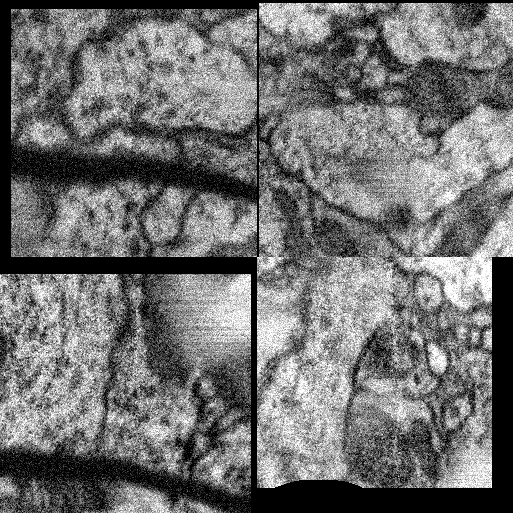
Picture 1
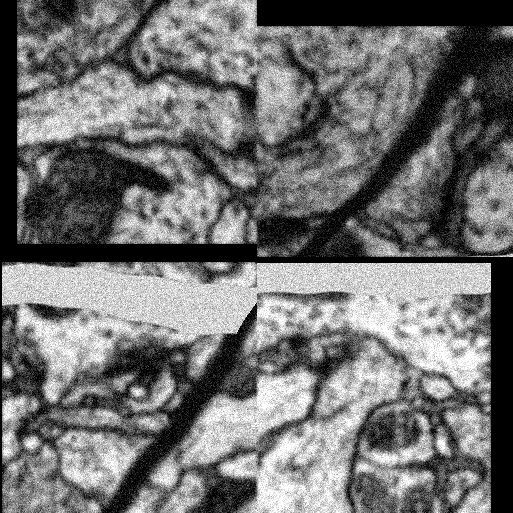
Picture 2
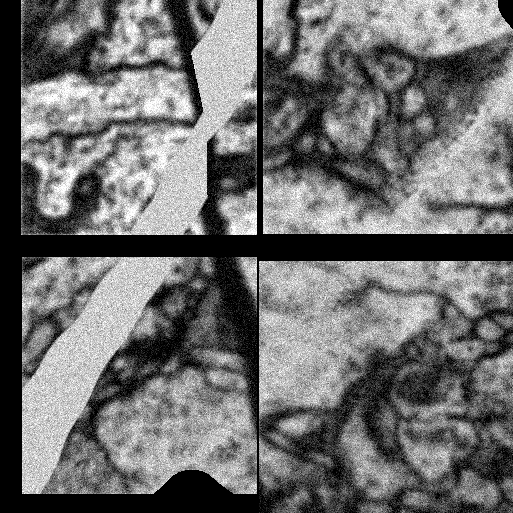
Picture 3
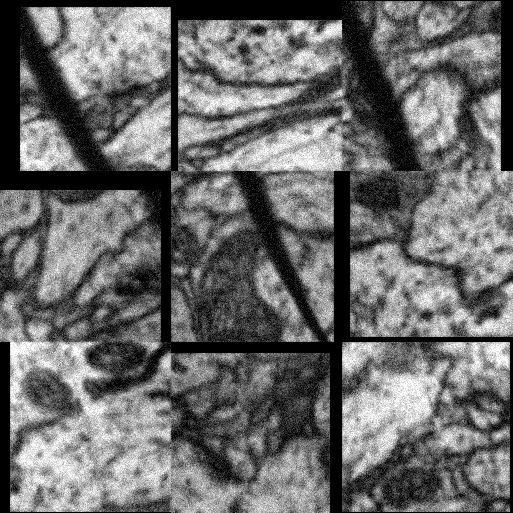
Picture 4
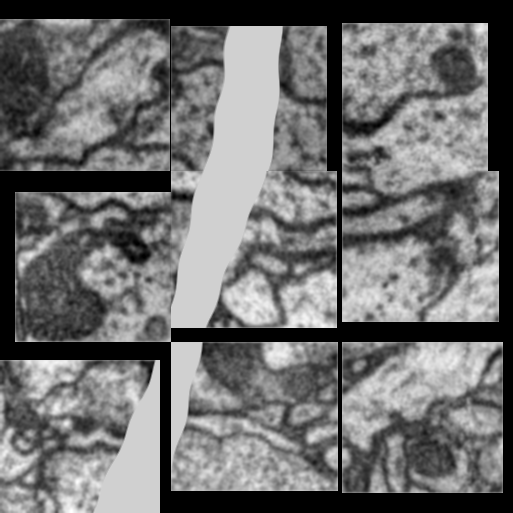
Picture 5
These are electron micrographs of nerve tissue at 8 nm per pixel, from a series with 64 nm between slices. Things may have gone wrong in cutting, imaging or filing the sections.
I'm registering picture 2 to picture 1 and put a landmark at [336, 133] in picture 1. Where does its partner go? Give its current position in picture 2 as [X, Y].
[118, 447]

